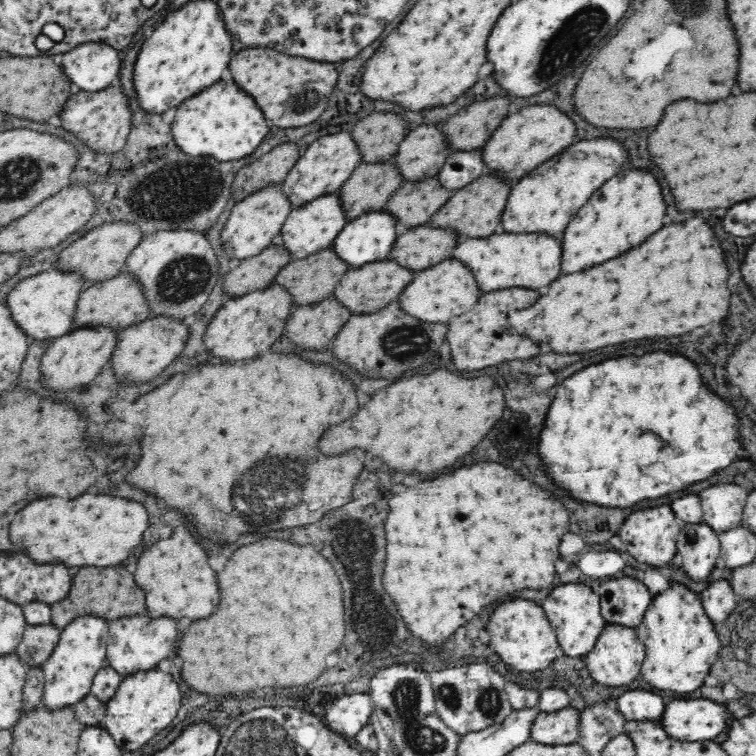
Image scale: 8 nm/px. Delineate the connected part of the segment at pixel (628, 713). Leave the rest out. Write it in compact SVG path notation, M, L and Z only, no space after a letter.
M632 690L617 698L618 708L627 721L660 720L668 700L646 690Z

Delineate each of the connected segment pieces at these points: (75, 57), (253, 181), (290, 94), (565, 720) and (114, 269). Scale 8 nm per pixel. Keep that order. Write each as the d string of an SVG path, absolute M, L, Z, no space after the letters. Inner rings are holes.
M84 42L64 53L64 74L81 90L104 90L119 78L121 60L118 52L106 42Z
M295 142L277 144L270 152L242 168L234 180L234 198L240 201L260 188L279 185L301 157Z
M262 46L244 47L234 53L228 68L234 74L234 82L246 90L264 116L280 128L301 127L314 122L324 112L338 80L336 64L290 56Z
M574 704L556 712L540 712L531 728L531 740L550 746L572 744L580 736L580 719L581 711Z
M118 220L118 222L104 223L81 235L60 254L54 268L66 272L79 272L91 284L99 283L120 274L130 253L144 238L141 228L135 222Z

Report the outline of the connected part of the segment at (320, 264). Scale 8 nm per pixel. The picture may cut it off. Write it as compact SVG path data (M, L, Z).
M330 247L306 258L293 258L284 268L280 269L275 282L289 291L295 306L308 305L329 298L349 268L350 264L342 260L333 247Z

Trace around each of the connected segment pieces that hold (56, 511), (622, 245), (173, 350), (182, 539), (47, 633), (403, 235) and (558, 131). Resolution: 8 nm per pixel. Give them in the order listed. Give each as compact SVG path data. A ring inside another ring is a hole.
M82 494L74 500L64 500L58 496L42 498L30 502L24 510L16 514L16 518L10 524L10 536L12 542L24 540L24 550L28 556L32 556L40 564L50 562L62 562L66 566L114 566L126 560L142 542L142 534L148 528L148 512L140 502L128 500L128 498L116 498L116 496L102 496L102 494Z
M622 170L598 192L594 192L578 214L582 216L568 224L562 238L562 270L566 274L606 262L622 252L628 252L632 246L646 242L646 238L650 238L664 224L666 204L654 174L648 170Z
M160 314L143 320L131 327L121 329L117 335L119 339L111 358L111 368L114 369L116 377L122 380L122 383L138 384L138 382L148 382L148 380L152 380L152 378L158 376L168 364L172 364L172 360L174 360L186 346L189 337L189 326L183 323L183 318L178 320L177 318L170 318L169 316Z
M184 526L174 528L168 540L160 540L142 552L134 580L146 592L145 605L152 618L170 616L178 620L186 616L190 620L198 620L212 614L220 600L216 574L208 566L208 554Z
M52 622L46 624L27 624L25 626L22 640L16 647L16 655L28 667L38 666L50 657L54 646L58 644L61 630L56 628Z
M429 223L410 226L400 229L390 258L398 260L398 264L410 270L424 270L450 258L448 252L456 248L456 242L456 232L450 228L432 228Z
M534 104L528 108L521 108L520 112L512 112L500 122L498 128L484 143L482 149L486 174L492 174L503 178L522 178L530 170L534 170L544 160L552 158L554 154L560 154L566 146L574 144L576 136L576 124L556 106L548 104Z

